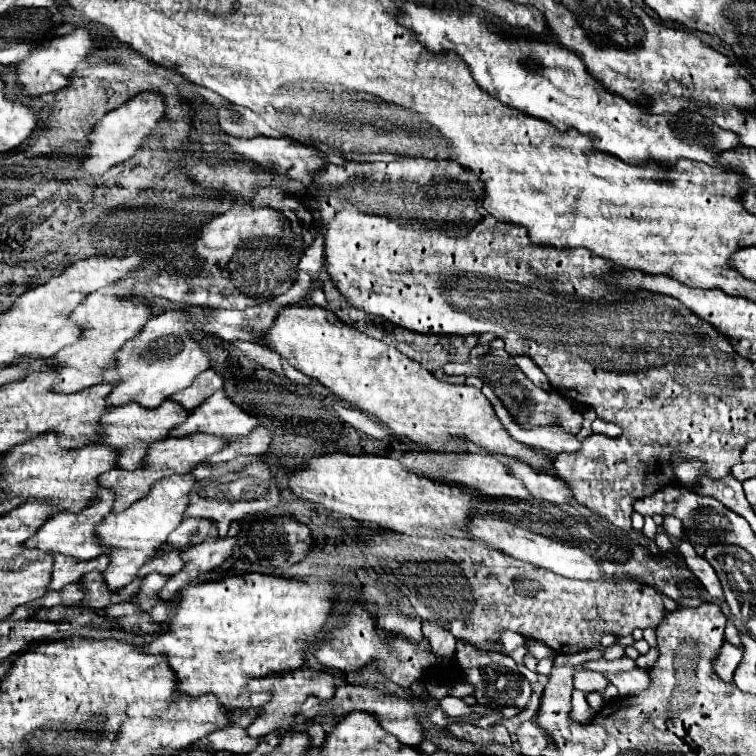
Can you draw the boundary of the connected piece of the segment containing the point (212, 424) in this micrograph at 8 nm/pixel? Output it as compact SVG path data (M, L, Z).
M221 389L199 407L195 407L187 423L177 429L175 435L191 435L203 431L217 437L241 437L249 435L259 423L259 417L243 411L243 407L233 403Z

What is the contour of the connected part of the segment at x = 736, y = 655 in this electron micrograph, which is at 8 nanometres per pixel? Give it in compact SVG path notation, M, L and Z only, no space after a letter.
M725 641L723 647L719 649L717 657L713 659L713 669L715 669L715 673L727 683L727 681L729 681L729 675L733 675L733 671L735 671L735 667L739 665L741 657L743 657L743 651Z

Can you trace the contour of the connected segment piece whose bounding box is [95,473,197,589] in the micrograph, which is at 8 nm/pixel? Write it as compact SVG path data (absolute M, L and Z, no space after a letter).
M185 473L185 475L171 475L161 481L157 481L151 487L151 493L137 503L133 503L129 509L121 513L109 513L99 525L97 525L97 535L101 543L111 545L111 563L103 571L105 583L109 589L121 589L129 585L139 569L153 559L161 547L167 543L167 537L181 525L187 505L189 505L189 493L193 491L195 485L195 475Z

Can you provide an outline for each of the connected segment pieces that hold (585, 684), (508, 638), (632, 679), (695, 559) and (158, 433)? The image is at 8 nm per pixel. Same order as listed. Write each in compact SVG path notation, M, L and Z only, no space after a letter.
M581 667L581 669L575 671L573 685L575 685L575 689L579 689L583 693L591 693L591 691L601 693L607 687L607 679L605 677L599 677L597 671L589 671L589 669Z
M503 631L503 633L501 633L501 643L503 643L505 653L511 653L511 651L515 651L517 647L525 645L525 637L521 637L519 633L513 633L513 631Z
M633 669L629 673L609 675L609 681L619 689L621 695L639 695L645 689L649 689L649 685L651 685L645 669Z
M681 541L679 551L681 551L687 567L703 583L703 587L709 591L709 595L715 597L715 599L723 599L723 589L721 589L721 583L719 583L719 577L717 577L715 569L701 555L697 555L693 545L687 543L687 541Z
M167 399L163 405L149 409L149 407L139 407L139 403L125 403L119 407L111 407L109 413L103 415L103 431L101 431L101 443L107 443L111 447L117 447L121 451L119 457L119 467L121 469L135 469L141 467L147 447L159 439L167 439L169 433L187 419L189 409L185 409L181 403Z

